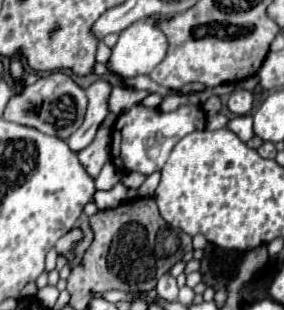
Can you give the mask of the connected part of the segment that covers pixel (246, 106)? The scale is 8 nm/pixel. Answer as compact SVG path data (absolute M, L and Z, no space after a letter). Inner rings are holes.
M233 91L229 97L229 111L233 115L247 115L253 107L253 93L249 91Z

